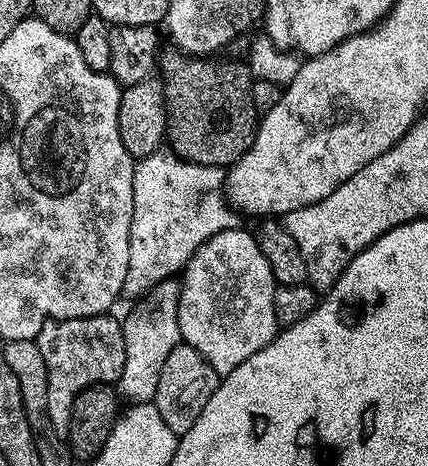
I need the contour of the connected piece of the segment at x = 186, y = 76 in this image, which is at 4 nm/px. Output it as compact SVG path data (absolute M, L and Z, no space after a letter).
M176 49L164 50L157 64L163 81L167 106L166 146L190 163L206 167L230 168L253 145L257 130L257 112L253 103L253 76L248 64L214 63L211 57L196 57Z

